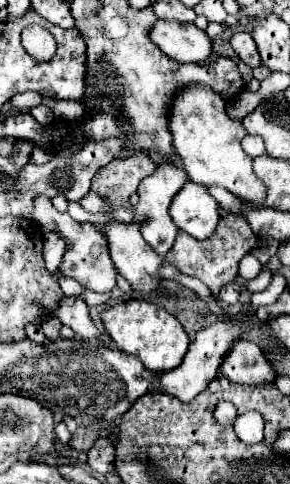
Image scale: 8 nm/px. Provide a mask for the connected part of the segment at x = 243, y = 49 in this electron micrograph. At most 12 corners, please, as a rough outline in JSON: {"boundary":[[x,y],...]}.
{"boundary":[[235,32],[231,46],[251,68],[259,66],[259,52],[247,32]]}

